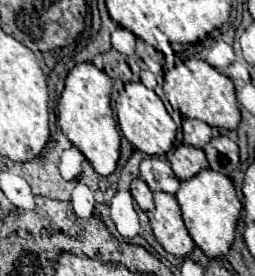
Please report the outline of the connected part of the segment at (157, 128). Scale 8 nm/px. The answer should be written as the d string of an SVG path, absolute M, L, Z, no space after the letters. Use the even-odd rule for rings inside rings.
M141 82L125 84L123 92L117 98L115 112L117 112L117 122L119 122L121 132L125 134L125 138L139 152L145 152L149 156L163 156L163 154L167 154L171 150L177 126L173 122L173 118L169 116L169 112L165 110L161 98L153 90L145 88Z

